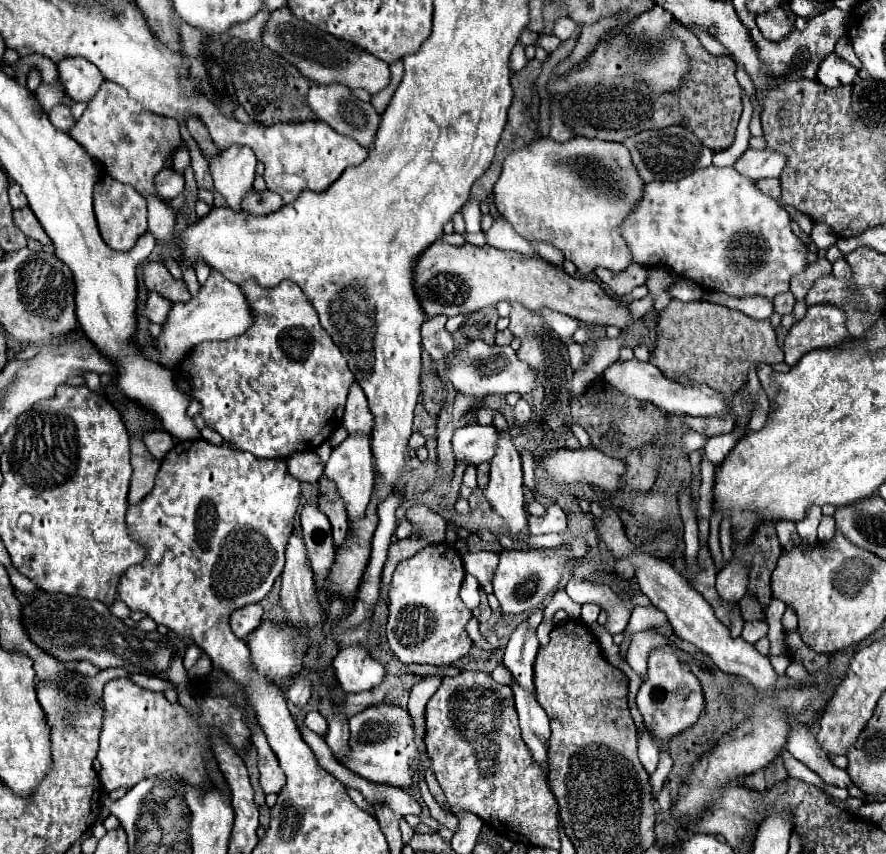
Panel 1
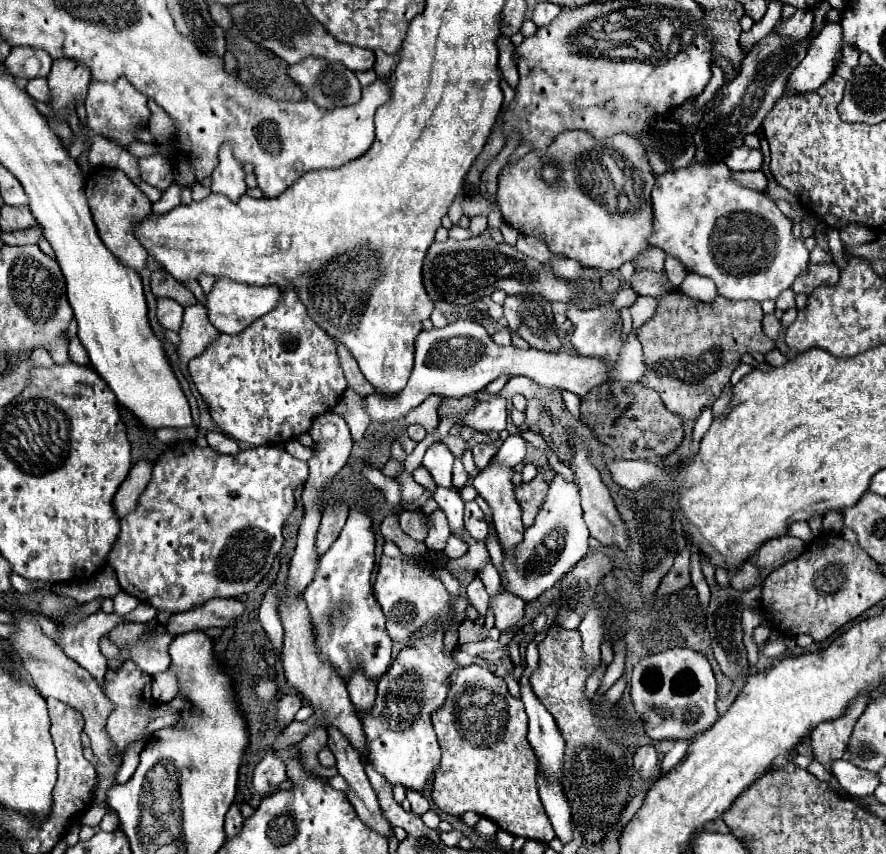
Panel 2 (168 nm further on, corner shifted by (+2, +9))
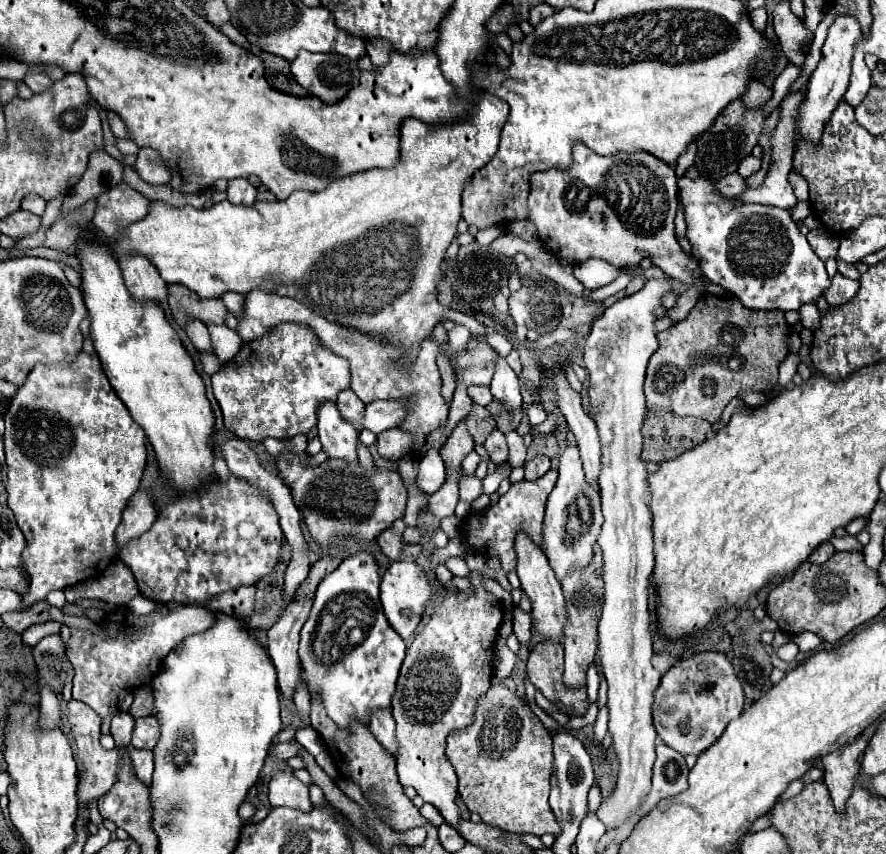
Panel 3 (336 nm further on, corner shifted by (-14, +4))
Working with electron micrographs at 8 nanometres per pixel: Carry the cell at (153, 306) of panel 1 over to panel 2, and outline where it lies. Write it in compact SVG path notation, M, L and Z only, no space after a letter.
M170 298L158 300L158 322L166 328L166 330L174 330L178 332L182 326L182 312L184 308L180 304L176 304Z

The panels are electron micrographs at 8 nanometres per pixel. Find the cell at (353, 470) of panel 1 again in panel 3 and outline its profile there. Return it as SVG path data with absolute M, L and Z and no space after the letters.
M352 553L348 555L336 571L328 573L328 577L322 579L322 583L316 589L314 595L314 607L308 617L308 621L302 627L300 633L300 663L306 675L308 691L318 693L324 701L324 707L328 711L328 717L336 721L338 727L348 727L352 719L360 723L370 721L370 713L380 707L390 707L390 699L396 689L396 679L400 673L400 665L404 661L404 639L388 625L388 619L384 617L380 597L380 575L378 575L378 563L372 553Z

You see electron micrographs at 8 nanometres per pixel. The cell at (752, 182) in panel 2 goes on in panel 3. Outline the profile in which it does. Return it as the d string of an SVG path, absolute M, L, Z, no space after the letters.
M732 173L732 175L724 177L724 179L720 179L716 183L716 189L726 197L738 197L740 193L744 193L748 189L748 183L746 183L746 179L738 177L738 173Z

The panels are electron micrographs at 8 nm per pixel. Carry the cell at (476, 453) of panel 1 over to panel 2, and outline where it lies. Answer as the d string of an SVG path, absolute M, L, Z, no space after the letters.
M490 394L488 400L476 404L476 410L466 414L464 424L476 432L502 432L506 428L508 402L502 394Z

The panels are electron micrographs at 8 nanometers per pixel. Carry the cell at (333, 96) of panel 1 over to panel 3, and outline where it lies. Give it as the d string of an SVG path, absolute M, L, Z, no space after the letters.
M300 51L292 61L290 71L310 95L320 97L328 105L338 103L350 89L360 85L360 69L356 61L336 53Z

